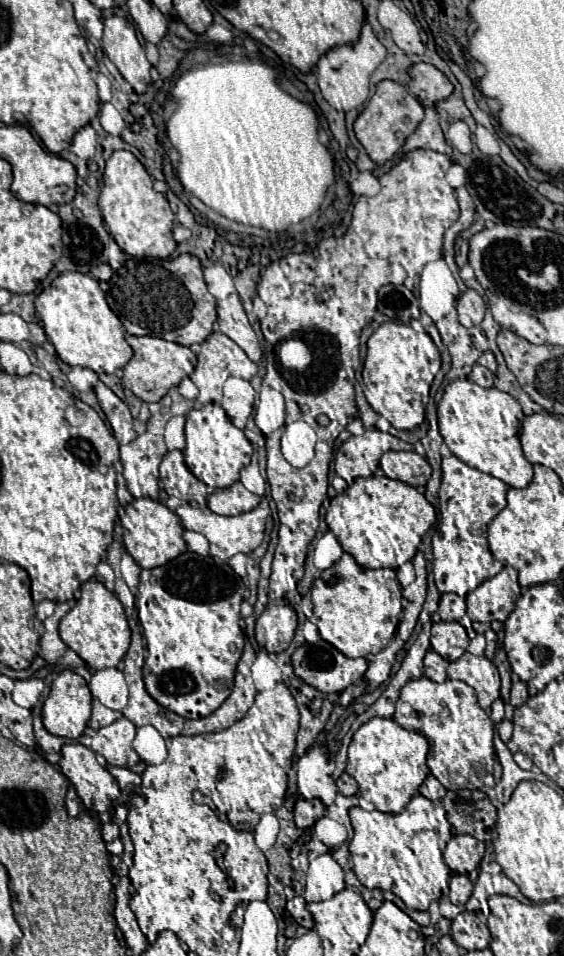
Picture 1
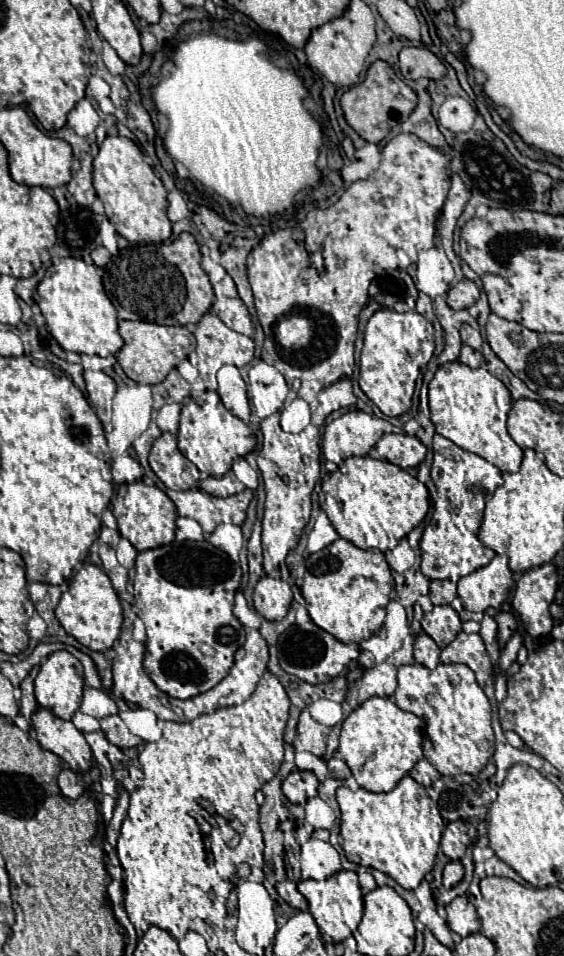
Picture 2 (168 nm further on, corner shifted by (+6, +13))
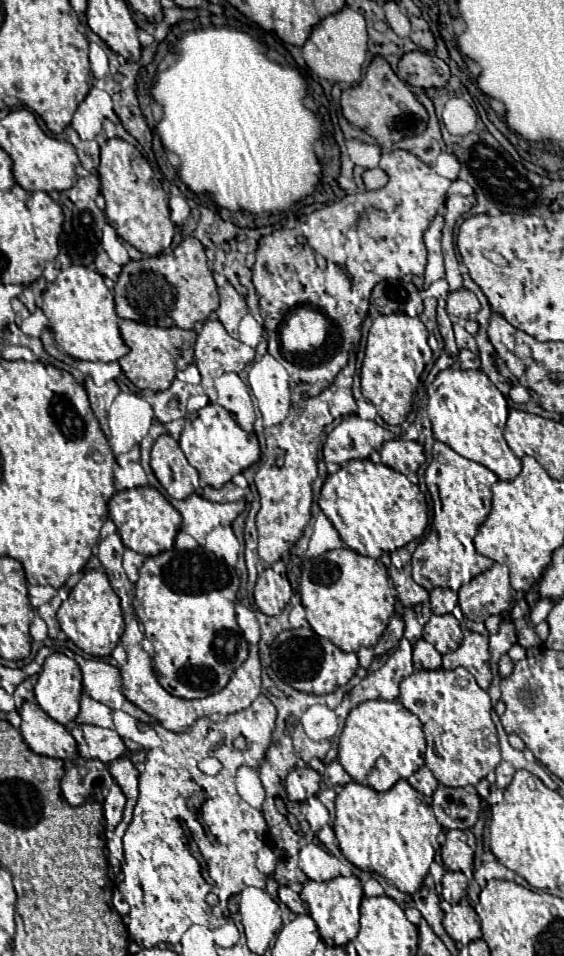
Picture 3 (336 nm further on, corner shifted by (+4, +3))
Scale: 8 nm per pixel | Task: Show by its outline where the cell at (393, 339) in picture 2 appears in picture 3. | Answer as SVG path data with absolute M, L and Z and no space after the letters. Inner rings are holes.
M405 314L377 316L367 336L365 358L361 366L361 390L371 400L379 416L387 424L403 424L413 402L413 392L419 384L419 376L427 363L433 359L433 352L427 344L429 332L419 318Z

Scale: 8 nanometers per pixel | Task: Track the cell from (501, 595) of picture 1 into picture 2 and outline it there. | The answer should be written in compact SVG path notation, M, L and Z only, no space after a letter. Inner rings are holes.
M495 556L487 566L461 578L457 584L457 594L471 612L485 612L487 608L499 610L513 586L513 574L507 566L507 556Z

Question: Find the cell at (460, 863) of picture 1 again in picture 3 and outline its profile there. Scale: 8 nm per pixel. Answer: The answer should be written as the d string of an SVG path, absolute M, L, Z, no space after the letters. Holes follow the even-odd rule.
M449 830L447 840L441 846L443 864L447 870L463 872L471 878L473 872L473 848L467 844L465 830Z

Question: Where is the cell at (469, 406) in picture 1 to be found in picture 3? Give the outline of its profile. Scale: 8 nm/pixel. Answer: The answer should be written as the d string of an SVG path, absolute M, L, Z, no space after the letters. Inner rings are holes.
M441 370L429 384L427 396L427 416L431 420L435 440L451 446L463 458L487 466L499 476L499 480L513 480L519 476L521 460L509 450L503 438L509 414L507 400L481 370Z

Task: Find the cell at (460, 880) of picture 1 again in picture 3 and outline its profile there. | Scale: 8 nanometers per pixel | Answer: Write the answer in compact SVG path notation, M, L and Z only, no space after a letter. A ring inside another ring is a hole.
M447 870L441 884L443 884L443 898L449 904L457 904L461 898L467 896L467 878L463 872Z

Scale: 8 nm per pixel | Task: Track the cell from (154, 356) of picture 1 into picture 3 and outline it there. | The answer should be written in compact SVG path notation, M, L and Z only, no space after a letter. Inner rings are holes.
M119 320L119 330L129 346L129 352L119 360L125 376L141 390L165 390L175 380L175 374L187 368L193 362L193 346L195 346L195 330L183 330L177 326L159 328L133 320Z

